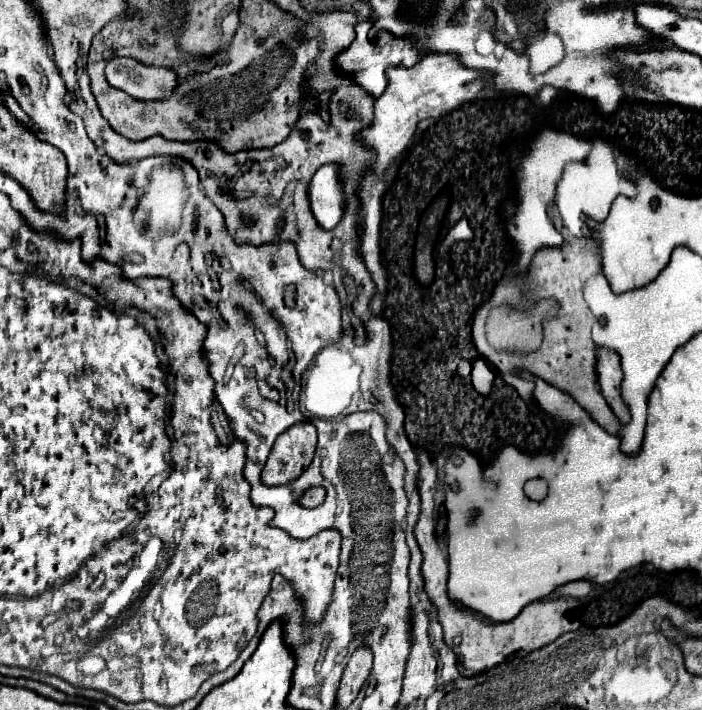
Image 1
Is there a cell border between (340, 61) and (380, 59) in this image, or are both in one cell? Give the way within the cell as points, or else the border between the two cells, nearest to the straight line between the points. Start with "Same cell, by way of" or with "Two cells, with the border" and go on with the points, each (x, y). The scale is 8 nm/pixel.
Same cell, by way of (366, 63)

